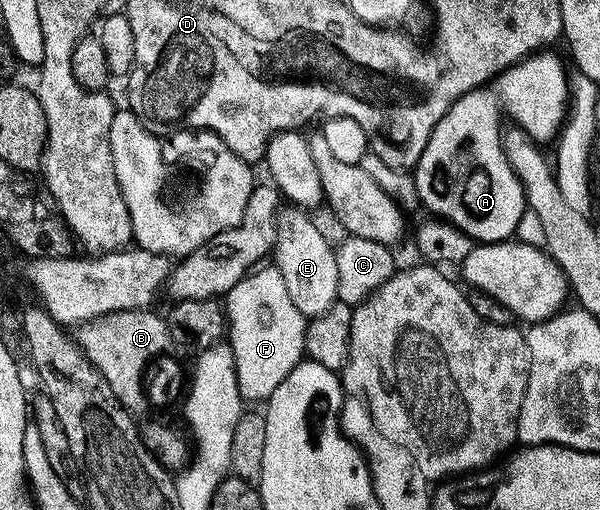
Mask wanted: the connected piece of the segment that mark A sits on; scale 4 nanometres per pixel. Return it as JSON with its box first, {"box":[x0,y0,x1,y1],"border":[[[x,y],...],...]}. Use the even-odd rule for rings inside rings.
{"box":[413,50,570,244],"border":[[[542,50],[534,55],[526,56],[525,59],[518,62],[518,64],[512,64],[506,72],[502,72],[500,76],[496,77],[492,81],[491,86],[482,86],[474,88],[472,92],[468,92],[466,96],[460,96],[453,105],[447,110],[447,114],[443,114],[443,118],[439,118],[439,122],[435,126],[435,130],[431,134],[431,138],[427,142],[427,146],[423,150],[423,154],[419,158],[417,167],[415,169],[415,175],[413,176],[414,184],[417,187],[418,198],[420,200],[420,207],[429,211],[427,213],[432,214],[434,217],[440,218],[448,224],[452,224],[458,228],[463,234],[470,237],[474,242],[480,242],[482,244],[499,244],[508,241],[510,237],[516,233],[517,227],[525,218],[525,212],[527,205],[525,202],[525,187],[519,182],[519,178],[515,174],[515,170],[509,164],[509,159],[505,153],[505,146],[503,143],[503,127],[501,128],[501,108],[514,120],[516,127],[520,131],[525,132],[535,142],[542,142],[541,140],[549,140],[558,135],[562,129],[562,125],[566,121],[567,109],[570,107],[570,90],[569,79],[567,71],[561,65],[561,60],[557,56],[552,56],[552,51]]]}

